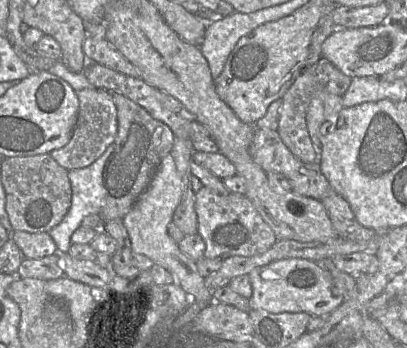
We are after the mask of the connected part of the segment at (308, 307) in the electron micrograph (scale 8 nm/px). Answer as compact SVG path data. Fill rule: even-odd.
M287 258L257 267L248 273L252 285L250 309L266 310L273 314L308 313L326 317L344 301L334 296L326 272L314 261L303 258Z

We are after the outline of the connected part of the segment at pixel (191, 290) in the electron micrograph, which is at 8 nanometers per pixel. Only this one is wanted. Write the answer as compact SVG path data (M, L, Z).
M168 154L162 159L146 190L124 216L123 223L130 238L133 254L146 256L169 271L174 283L190 296L192 302L210 303L213 302L213 291L205 286L205 278L199 274L196 262L182 253L178 244L168 235L168 225L173 220L181 194L181 178L173 157Z

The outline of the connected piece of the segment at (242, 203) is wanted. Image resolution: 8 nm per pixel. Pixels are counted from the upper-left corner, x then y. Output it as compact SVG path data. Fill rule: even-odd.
M203 186L195 194L194 207L197 231L205 242L206 258L225 260L231 256L255 256L266 252L277 241L272 229L245 195L235 192L220 195Z

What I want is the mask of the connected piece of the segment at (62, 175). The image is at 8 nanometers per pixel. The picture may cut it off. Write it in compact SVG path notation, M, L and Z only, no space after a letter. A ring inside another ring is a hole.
M50 154L4 158L1 180L6 194L5 208L15 231L48 233L69 211L72 189L68 170L60 166Z

